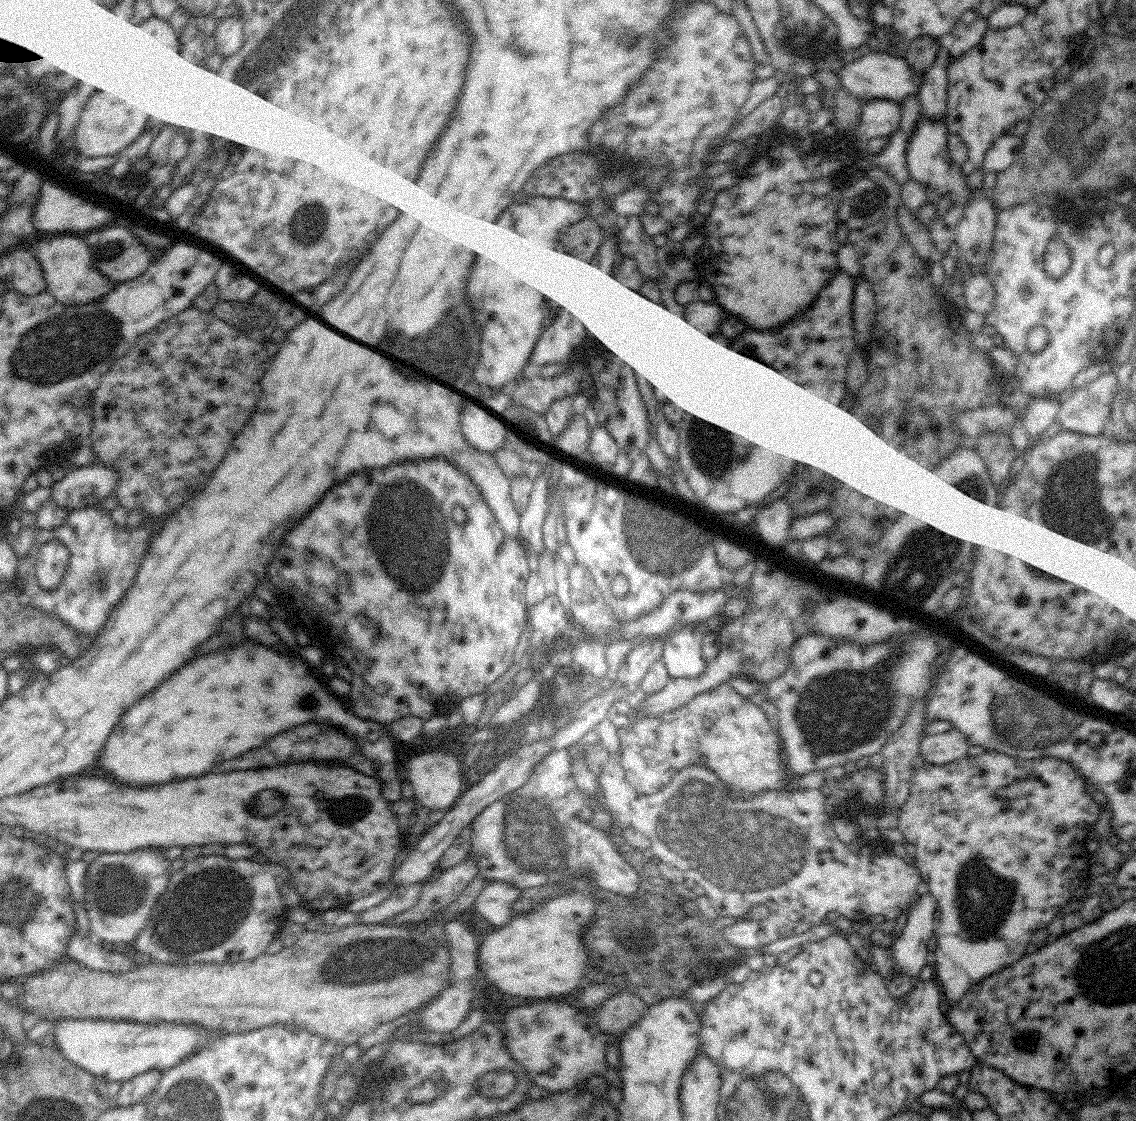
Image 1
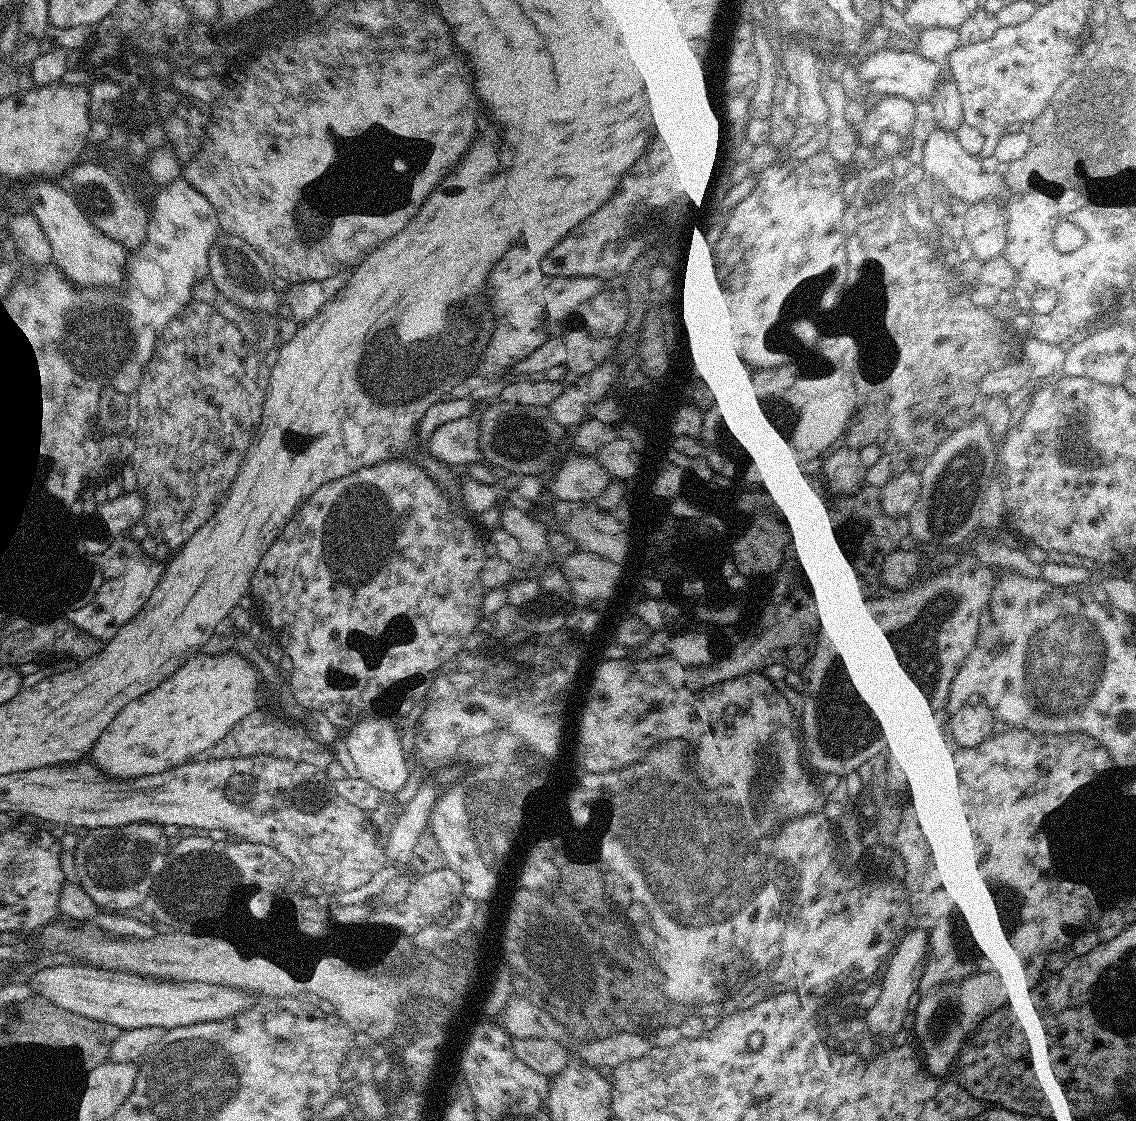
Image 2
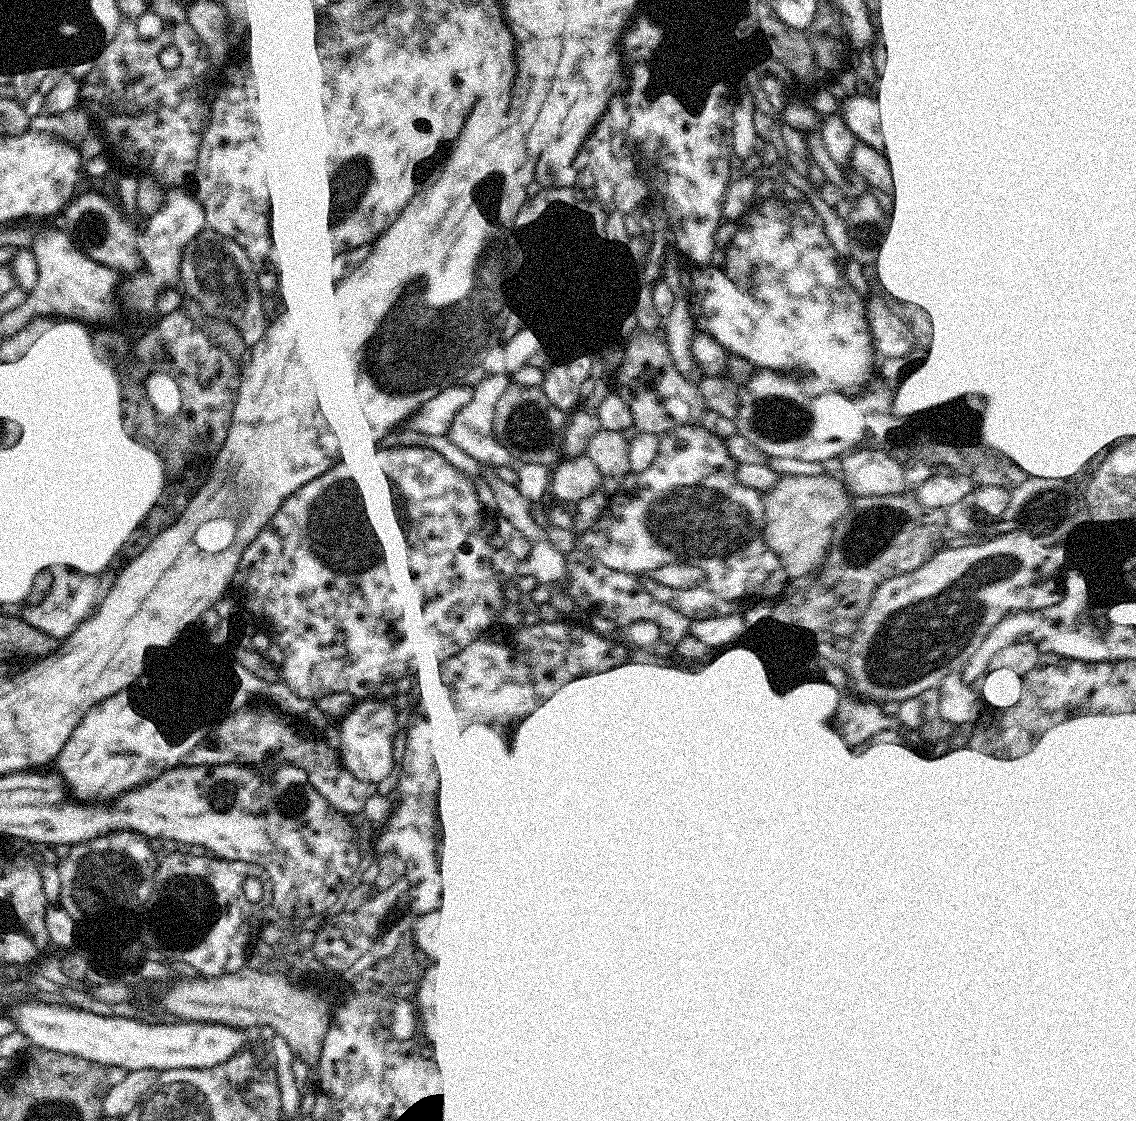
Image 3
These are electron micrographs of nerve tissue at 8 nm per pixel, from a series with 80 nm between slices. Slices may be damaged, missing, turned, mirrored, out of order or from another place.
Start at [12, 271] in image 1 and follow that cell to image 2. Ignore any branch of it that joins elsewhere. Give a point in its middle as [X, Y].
[28, 237]

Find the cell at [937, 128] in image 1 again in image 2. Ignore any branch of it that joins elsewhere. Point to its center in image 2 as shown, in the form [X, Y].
[941, 157]

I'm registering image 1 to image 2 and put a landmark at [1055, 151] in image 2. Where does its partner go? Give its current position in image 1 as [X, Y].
[1044, 164]

